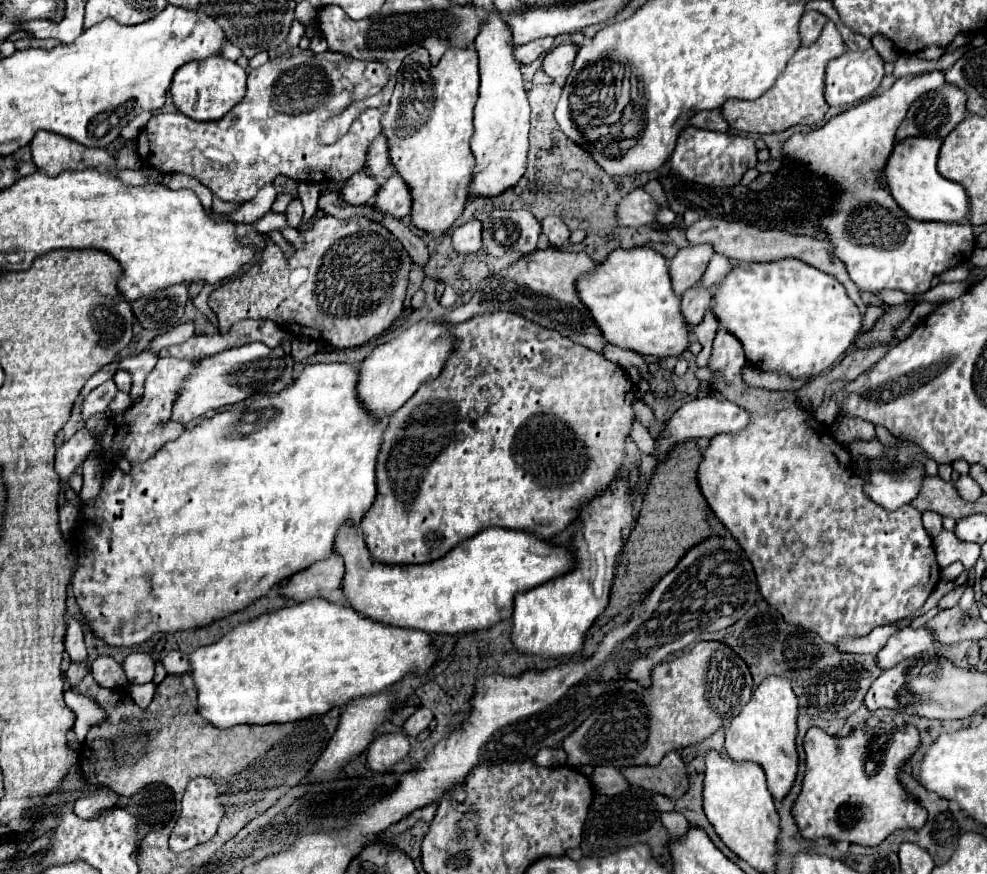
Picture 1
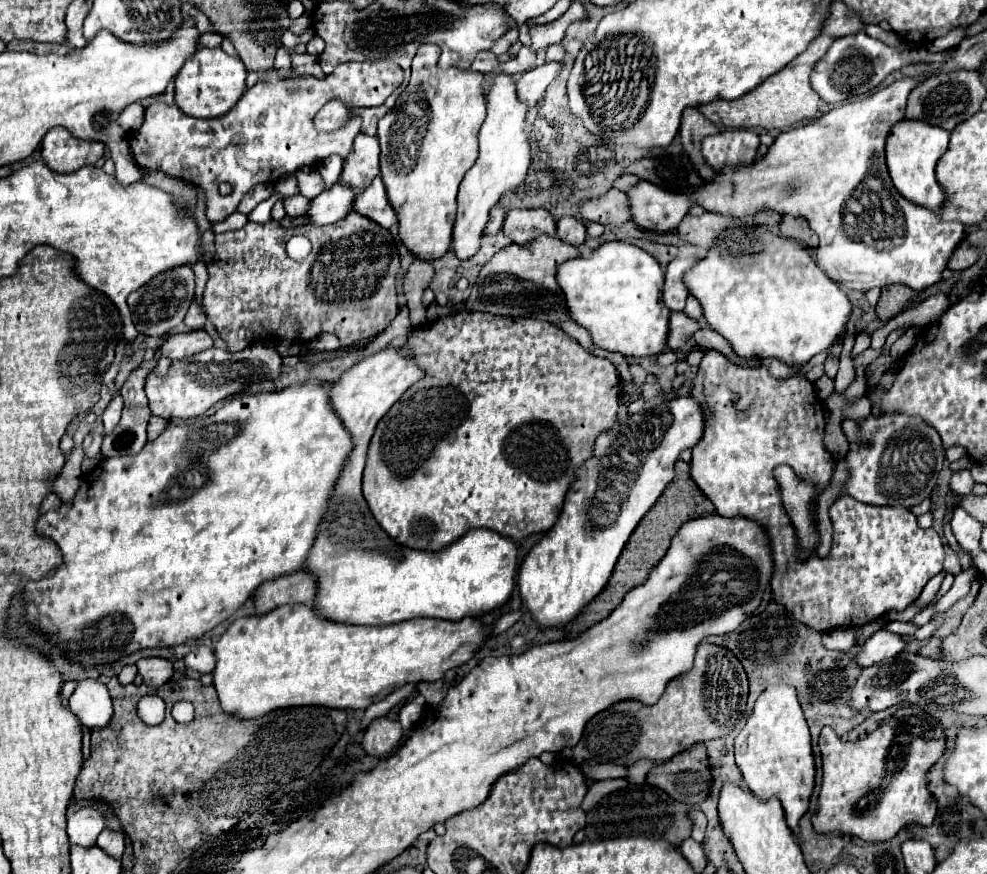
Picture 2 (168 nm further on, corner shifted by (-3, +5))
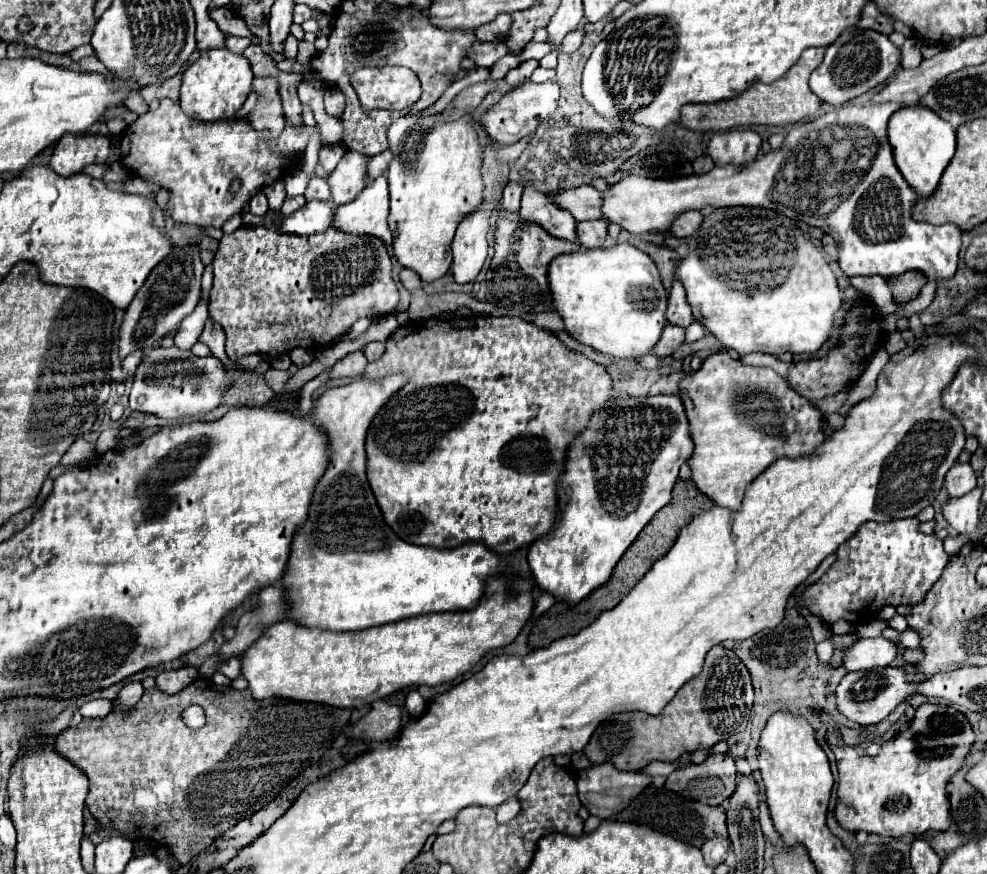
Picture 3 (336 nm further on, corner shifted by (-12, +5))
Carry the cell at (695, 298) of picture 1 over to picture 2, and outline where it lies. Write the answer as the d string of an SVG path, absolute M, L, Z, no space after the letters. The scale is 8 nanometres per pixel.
M674 311L670 315L670 333L668 333L668 347L672 351L682 349L688 339L700 329L700 321L688 317L684 311Z

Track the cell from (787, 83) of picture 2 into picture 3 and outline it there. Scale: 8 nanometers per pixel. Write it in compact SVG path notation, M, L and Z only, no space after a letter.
M823 47L805 49L801 59L775 83L769 83L769 85L757 83L737 97L717 101L713 105L711 103L709 105L701 105L701 103L685 105L681 109L679 125L689 131L695 131L695 133L705 133L705 131L727 131L737 125L791 125L809 115L815 115L821 107L821 99L809 91L807 81L809 81L809 75L813 73L813 69L817 69L821 65L823 55L825 55Z

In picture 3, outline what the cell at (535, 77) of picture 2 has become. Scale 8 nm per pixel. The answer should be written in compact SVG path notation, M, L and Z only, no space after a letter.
M527 81L521 87L503 95L485 115L481 115L479 121L487 131L491 145L513 145L519 139L531 135L537 129L537 125L549 113L553 113L553 109L557 109L557 103L559 103L559 87L553 81L547 81L541 85Z

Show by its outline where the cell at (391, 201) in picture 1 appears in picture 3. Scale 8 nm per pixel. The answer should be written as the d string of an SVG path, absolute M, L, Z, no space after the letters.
M381 175L373 181L369 181L369 187L365 187L351 203L339 205L333 213L333 229L341 233L351 235L373 235L385 243L385 247L391 245L391 231L387 225L389 215L389 189L387 179Z

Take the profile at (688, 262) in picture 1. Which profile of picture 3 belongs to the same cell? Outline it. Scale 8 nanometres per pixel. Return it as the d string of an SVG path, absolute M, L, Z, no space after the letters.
M679 281L673 283L673 289L669 293L669 307L667 307L667 323L679 325L679 327L689 327L693 323L693 315L691 315L691 307L685 299L685 289Z

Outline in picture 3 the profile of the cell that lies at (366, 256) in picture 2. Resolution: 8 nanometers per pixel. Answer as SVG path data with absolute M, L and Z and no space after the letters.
M243 225L239 231L223 235L213 267L215 279L209 297L209 317L223 327L227 335L227 355L233 361L253 353L275 357L295 347L313 349L327 345L345 335L357 319L369 317L371 309L383 317L389 315L399 301L399 291L391 277L389 251L379 239L369 235L355 237L327 229L319 235L297 237L267 227Z

